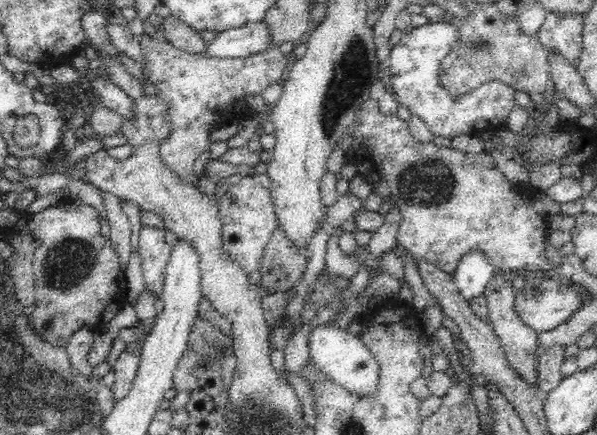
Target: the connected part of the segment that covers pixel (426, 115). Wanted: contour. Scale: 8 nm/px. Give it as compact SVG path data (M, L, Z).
M428 22L405 33L399 42L390 48L388 62L391 67L391 88L397 96L397 103L411 111L414 118L421 119L434 136L453 139L455 136L471 136L489 132L495 134L500 125L506 123L515 105L516 91L507 84L491 80L480 88L453 99L449 92L439 85L441 61L459 44L459 31L455 25L441 22Z

